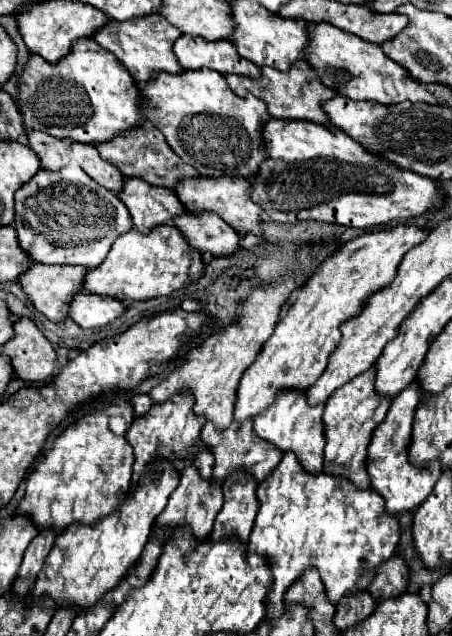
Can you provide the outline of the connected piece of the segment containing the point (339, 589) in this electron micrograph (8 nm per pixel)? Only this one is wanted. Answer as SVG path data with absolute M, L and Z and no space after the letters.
M283 454L279 466L259 484L257 488L259 498L259 512L255 518L255 526L249 538L249 564L253 568L259 566L259 560L269 558L277 570L273 570L273 586L269 588L267 600L267 620L275 620L283 614L283 596L287 588L309 568L317 566L321 580L327 590L327 598L331 604L337 604L343 596L355 594L367 588L373 582L377 572L377 564L389 560L399 542L399 520L385 518L381 510L381 494L373 494L373 490L357 490L345 478L333 478L331 474L317 472L309 474L301 462L297 462L295 454Z

